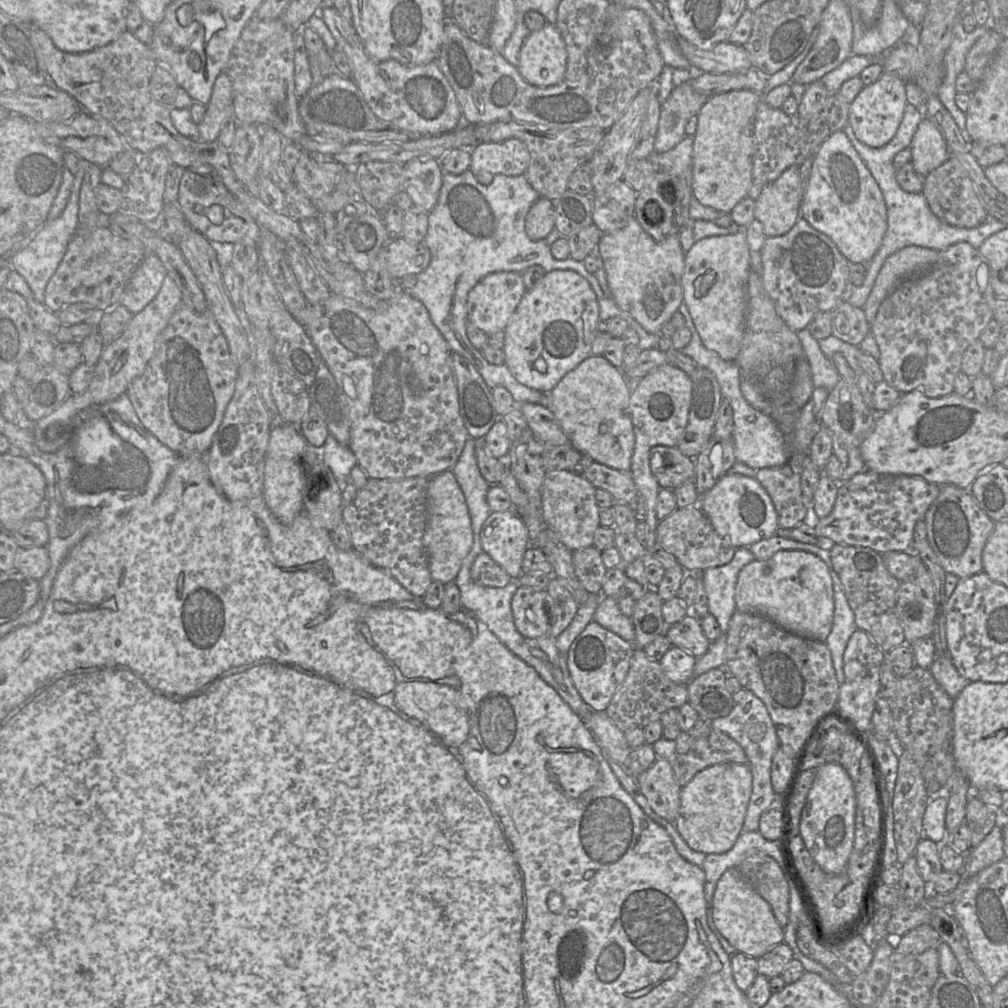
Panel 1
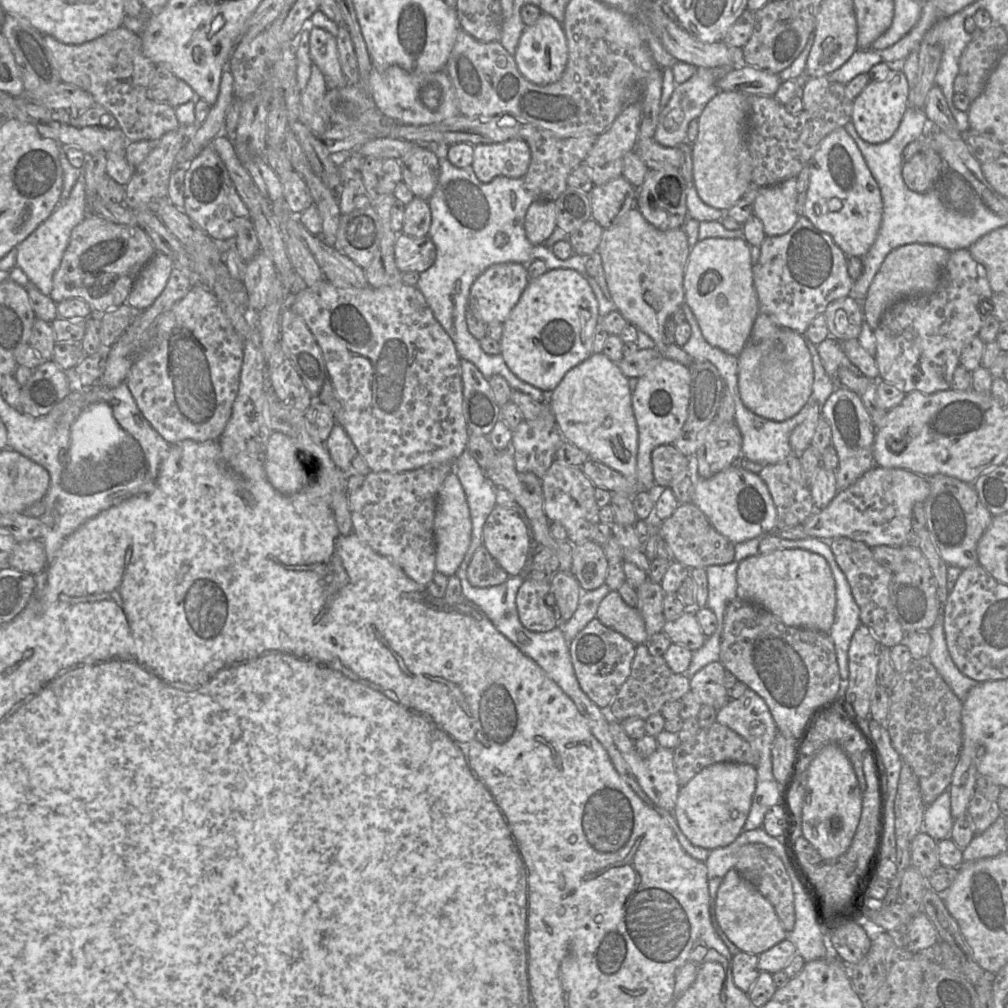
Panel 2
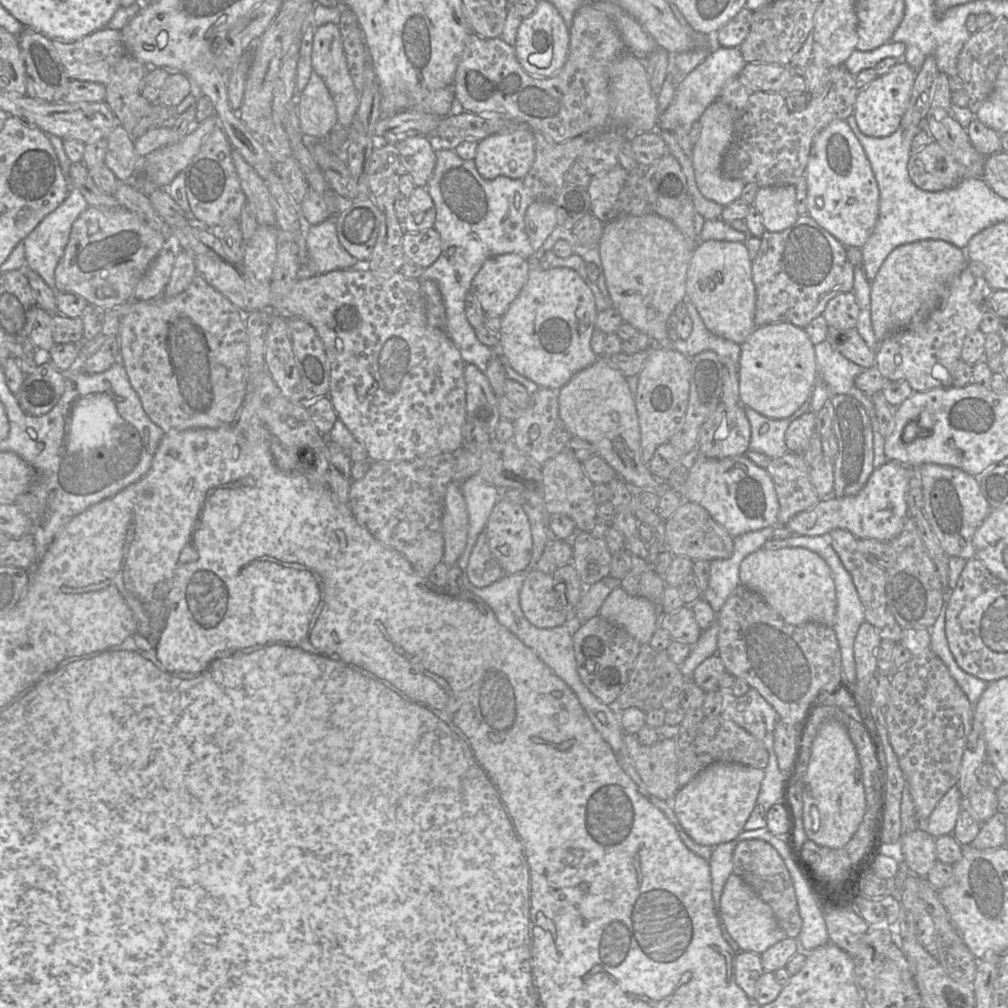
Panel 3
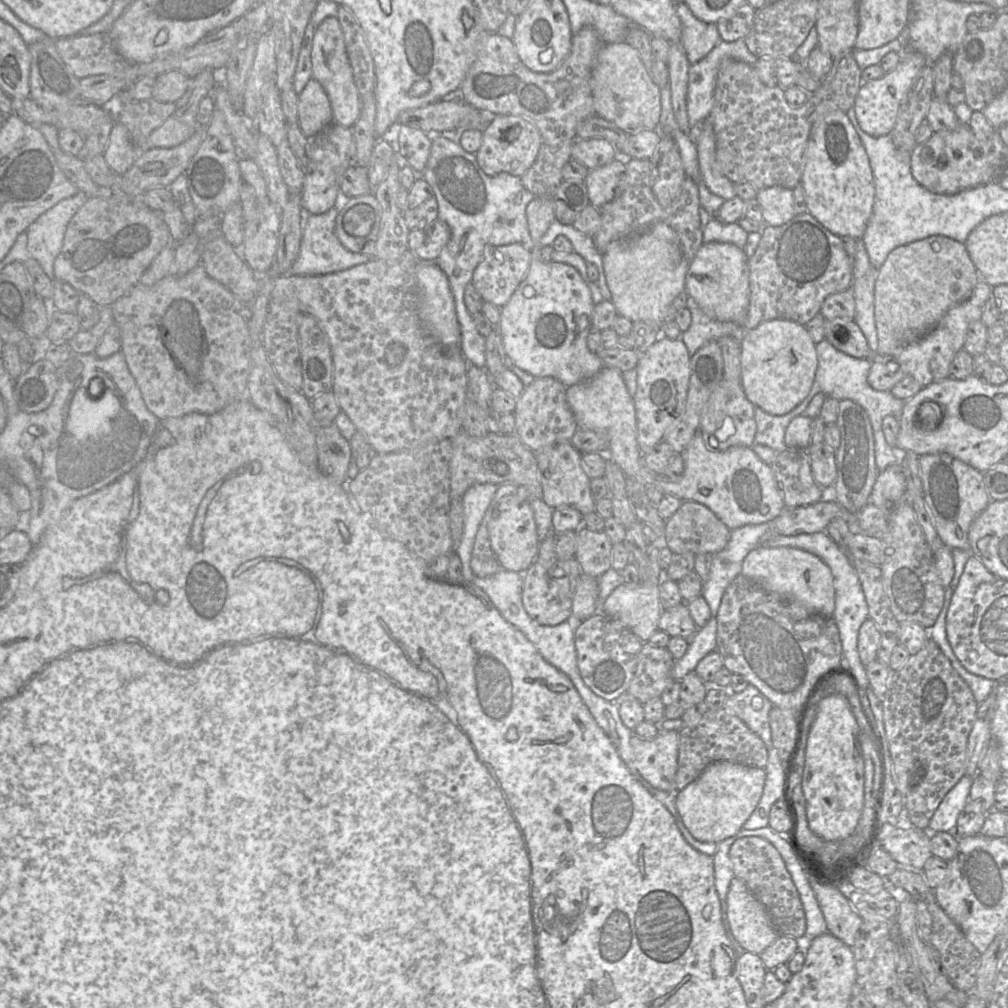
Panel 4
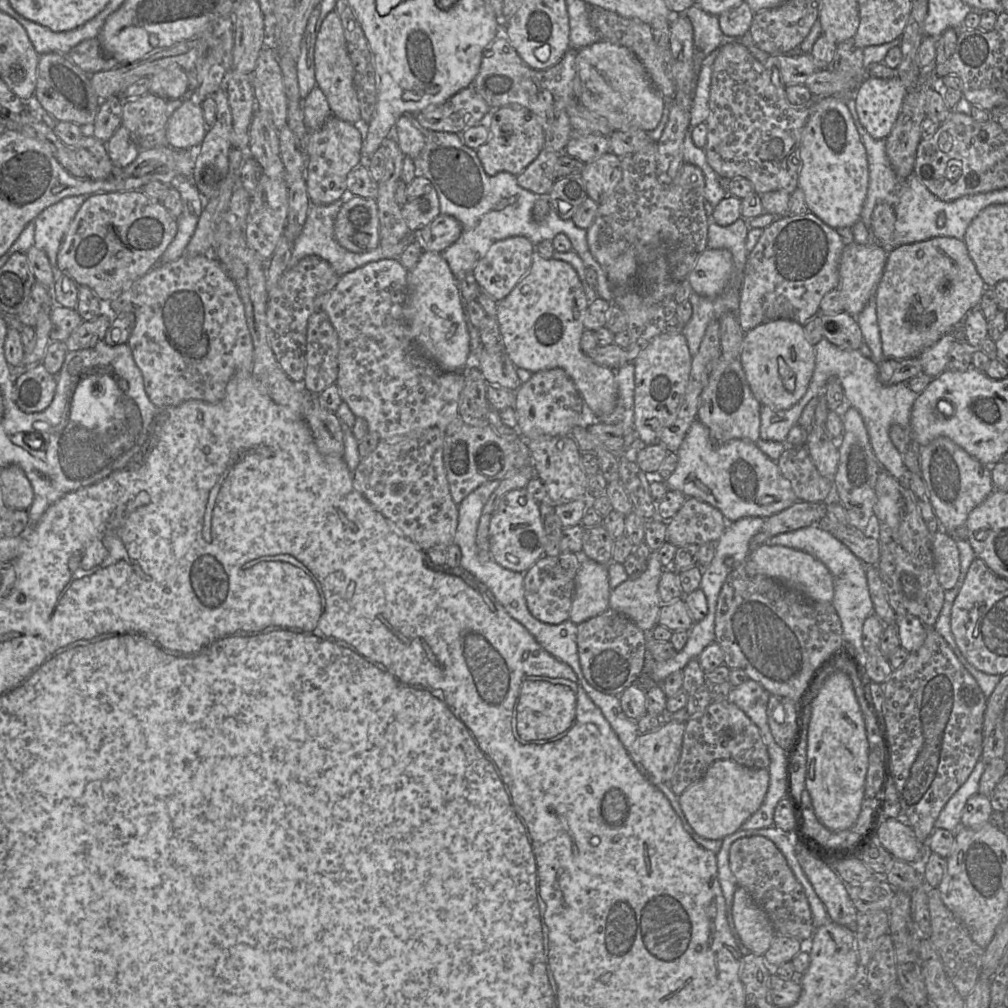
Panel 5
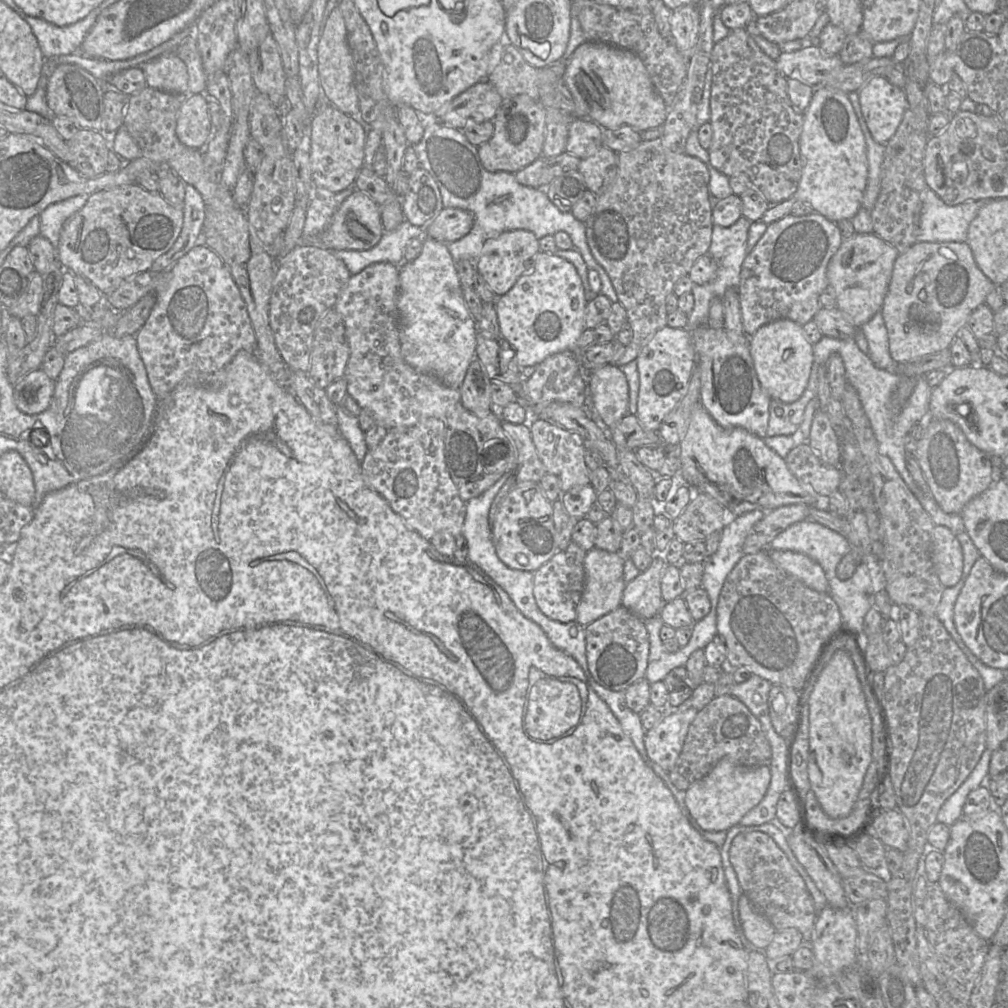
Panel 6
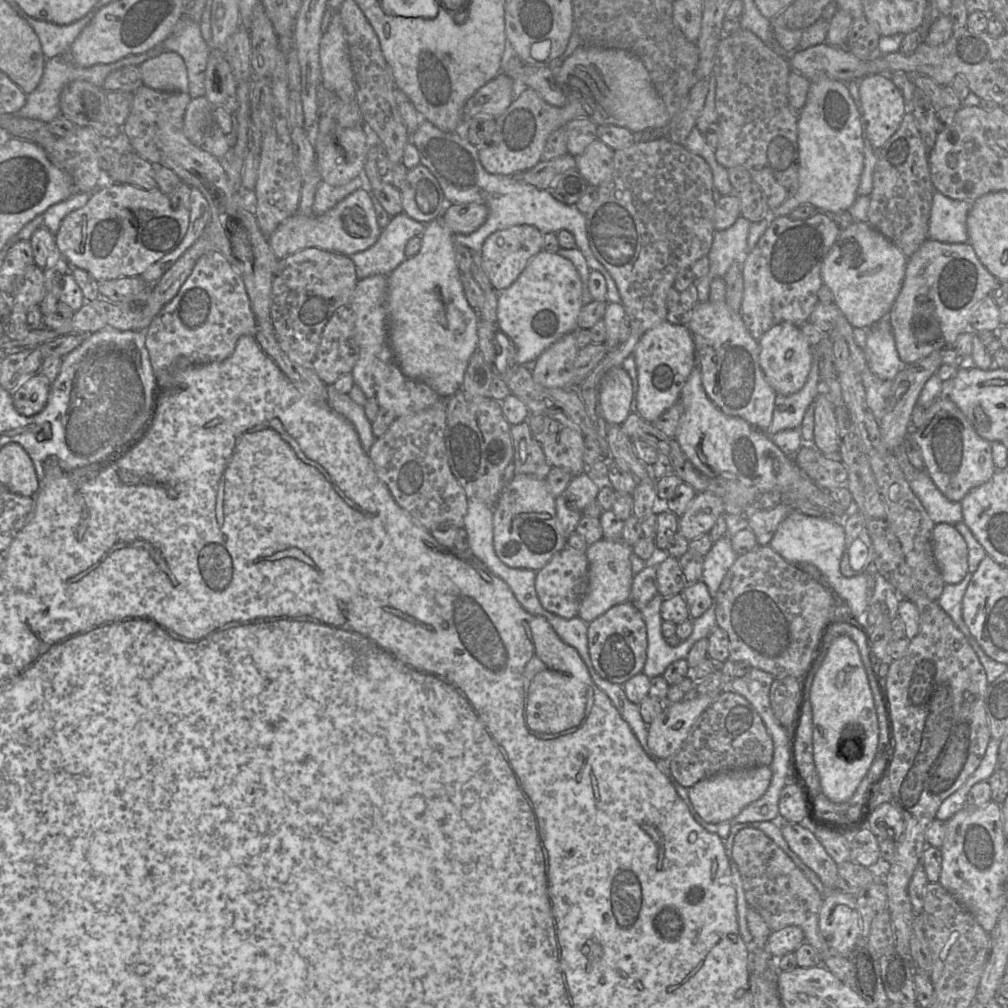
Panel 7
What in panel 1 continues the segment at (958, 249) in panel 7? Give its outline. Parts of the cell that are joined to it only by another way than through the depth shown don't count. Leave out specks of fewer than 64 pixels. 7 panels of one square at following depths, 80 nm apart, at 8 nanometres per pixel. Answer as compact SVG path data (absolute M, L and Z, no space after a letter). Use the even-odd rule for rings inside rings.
M906 246L884 262L869 297L863 307L867 322L871 325L885 298L906 279L920 275L938 259L939 251L920 246Z

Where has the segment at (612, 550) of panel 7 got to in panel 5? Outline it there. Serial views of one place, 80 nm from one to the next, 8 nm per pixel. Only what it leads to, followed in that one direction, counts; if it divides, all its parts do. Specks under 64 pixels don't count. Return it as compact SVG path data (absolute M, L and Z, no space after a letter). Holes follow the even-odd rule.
M582 555L570 611L570 620L575 624L578 625L609 609L612 589L607 566Z

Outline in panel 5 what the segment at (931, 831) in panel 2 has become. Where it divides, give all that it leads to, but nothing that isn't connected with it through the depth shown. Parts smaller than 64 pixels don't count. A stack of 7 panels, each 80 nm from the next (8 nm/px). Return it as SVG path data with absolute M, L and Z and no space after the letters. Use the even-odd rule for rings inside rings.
M980 759L977 761L968 779L947 801L939 816L934 822L934 828L943 828L955 832L961 827L961 816L967 800L978 793L979 781L986 764Z

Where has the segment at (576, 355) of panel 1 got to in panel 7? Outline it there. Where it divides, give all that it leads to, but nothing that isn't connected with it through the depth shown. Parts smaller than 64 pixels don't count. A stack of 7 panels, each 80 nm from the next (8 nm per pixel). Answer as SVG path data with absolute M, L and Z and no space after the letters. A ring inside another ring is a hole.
M541 250L540 252L538 252L530 261L529 263L527 264L526 268L521 272L521 274L518 276L518 278L512 283L512 285L510 285L508 288L504 289L503 291L499 292L498 293L498 301L497 301L497 326L498 328L500 329L500 331L502 333L504 333L511 341L512 343L515 345L516 347L516 362L518 364L525 364L527 362L530 362L532 360L537 360L538 357L551 345L553 344L554 342L556 342L557 340L559 340L563 335L565 335L566 333L568 332L571 332L571 331L576 331L577 329L584 329L584 328L579 328L578 325L577 325L577 320L578 320L578 315L579 315L579 312L581 310L581 308L583 307L583 303L582 303L582 285L581 285L581 279L580 279L580 276L579 276L579 273L576 269L576 267L574 266L574 264L572 263L572 261L570 261L569 259L561 256L558 252L550 252L550 251L547 251L547 250ZM622 367L609 369L601 379L599 403L608 423L621 425L631 413L633 384Z

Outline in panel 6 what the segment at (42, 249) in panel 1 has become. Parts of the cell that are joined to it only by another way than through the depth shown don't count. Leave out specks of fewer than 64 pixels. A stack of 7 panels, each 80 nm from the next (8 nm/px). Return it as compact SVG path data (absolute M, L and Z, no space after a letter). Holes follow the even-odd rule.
M80 194L49 205L40 216L40 235L58 248L61 231L68 218L81 210L90 195Z

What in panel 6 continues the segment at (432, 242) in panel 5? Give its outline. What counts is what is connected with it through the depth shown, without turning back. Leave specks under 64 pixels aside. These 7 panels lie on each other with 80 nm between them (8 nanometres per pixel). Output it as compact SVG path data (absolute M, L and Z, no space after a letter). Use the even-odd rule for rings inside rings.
M443 208L425 227L425 235L446 244L467 235L473 227L474 215L460 208Z

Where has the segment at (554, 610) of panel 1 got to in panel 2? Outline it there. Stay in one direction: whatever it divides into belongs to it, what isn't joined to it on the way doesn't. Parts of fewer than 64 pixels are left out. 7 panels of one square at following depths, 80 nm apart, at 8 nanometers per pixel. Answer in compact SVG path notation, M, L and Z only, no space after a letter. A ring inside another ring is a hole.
M559 570L553 573L550 586L550 592L554 594L560 611L560 617L557 619L556 626L559 628L565 624L575 612L582 590L572 573Z

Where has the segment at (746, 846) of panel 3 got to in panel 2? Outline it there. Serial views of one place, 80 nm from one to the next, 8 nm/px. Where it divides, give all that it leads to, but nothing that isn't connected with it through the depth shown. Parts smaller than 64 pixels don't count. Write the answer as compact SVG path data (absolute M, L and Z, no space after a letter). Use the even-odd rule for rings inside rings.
M749 843L740 848L735 869L772 904L783 928L790 932L795 925L794 894L791 879L782 860L768 846Z

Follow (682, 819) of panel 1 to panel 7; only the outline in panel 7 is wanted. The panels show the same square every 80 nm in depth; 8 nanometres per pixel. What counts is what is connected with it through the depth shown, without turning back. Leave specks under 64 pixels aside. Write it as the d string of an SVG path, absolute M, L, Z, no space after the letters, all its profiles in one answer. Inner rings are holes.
M770 766L721 771L688 788L688 796L695 812L705 822L716 824L731 821L744 807L763 796L771 778Z

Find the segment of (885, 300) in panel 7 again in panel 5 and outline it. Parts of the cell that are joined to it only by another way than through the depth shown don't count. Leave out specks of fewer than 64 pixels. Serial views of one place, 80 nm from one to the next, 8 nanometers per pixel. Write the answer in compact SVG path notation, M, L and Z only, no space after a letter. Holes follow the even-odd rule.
M873 240L867 244L852 242L844 247L839 264L840 281L838 290L843 300L845 312L857 317L869 300L875 297L877 287L883 276L887 256L887 250L880 243Z

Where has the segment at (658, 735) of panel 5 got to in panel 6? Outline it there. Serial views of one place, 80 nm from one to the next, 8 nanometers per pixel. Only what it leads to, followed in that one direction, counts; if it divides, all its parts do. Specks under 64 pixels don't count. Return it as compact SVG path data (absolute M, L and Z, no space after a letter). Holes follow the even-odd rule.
M690 707L683 712L667 712L644 736L644 746L649 760L664 771L676 763L688 729L699 710Z

